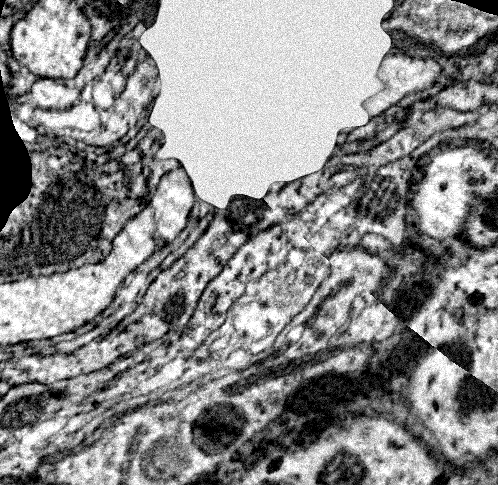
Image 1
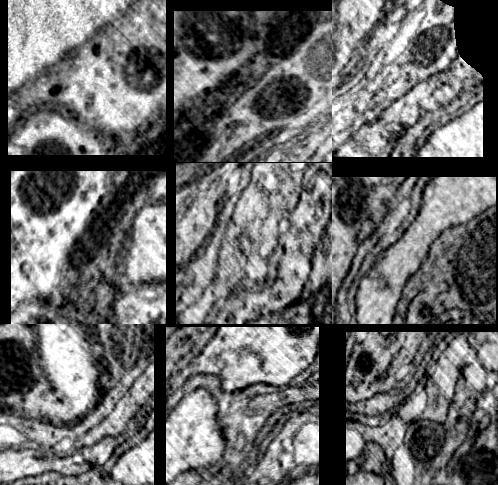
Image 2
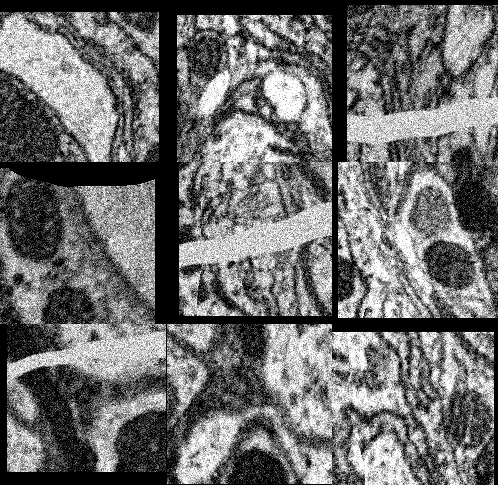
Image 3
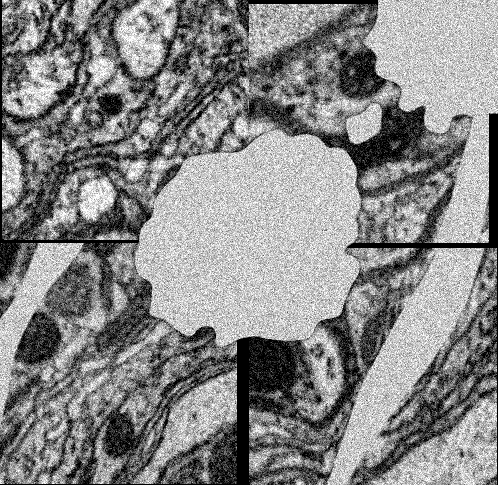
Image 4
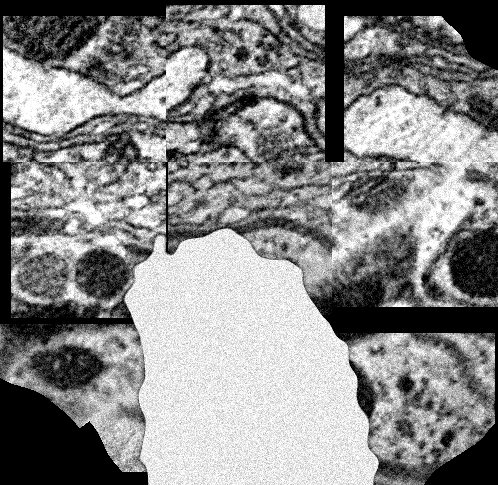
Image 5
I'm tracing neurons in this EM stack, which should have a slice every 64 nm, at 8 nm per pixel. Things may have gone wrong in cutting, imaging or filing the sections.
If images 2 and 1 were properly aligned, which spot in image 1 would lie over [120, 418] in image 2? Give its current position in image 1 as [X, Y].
[419, 132]

